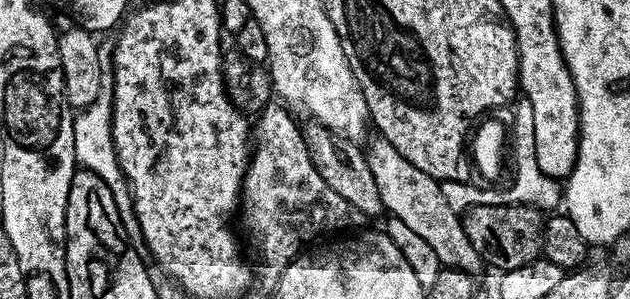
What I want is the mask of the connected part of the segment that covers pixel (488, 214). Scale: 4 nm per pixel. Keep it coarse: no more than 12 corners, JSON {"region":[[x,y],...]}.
{"region":[[526,203],[462,212],[465,237],[500,272],[540,258],[545,215]]}

